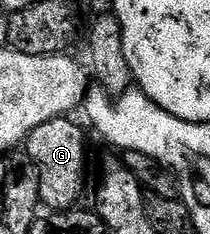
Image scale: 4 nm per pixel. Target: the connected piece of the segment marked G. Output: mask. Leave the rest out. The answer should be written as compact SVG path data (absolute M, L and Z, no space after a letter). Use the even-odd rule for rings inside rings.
M62 115L47 123L39 123L27 138L27 152L39 171L41 204L49 211L69 211L85 189L85 172L89 169L89 141L85 133ZM29 145L29 146L28 146Z

